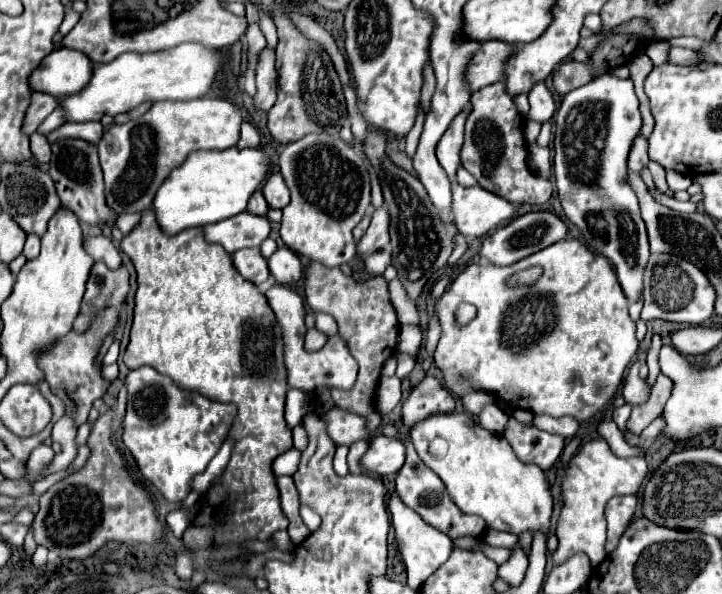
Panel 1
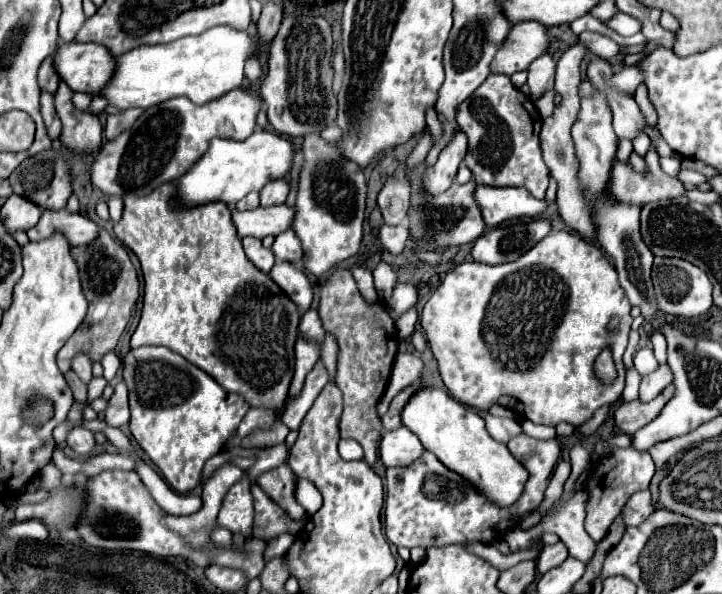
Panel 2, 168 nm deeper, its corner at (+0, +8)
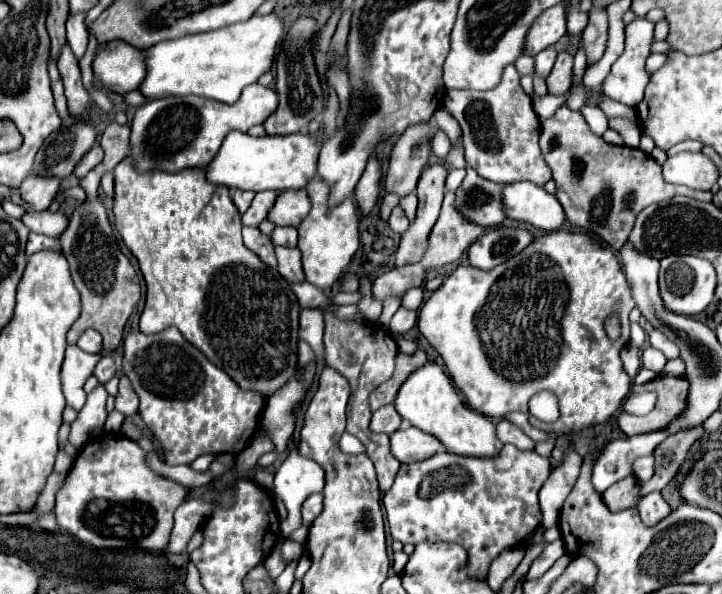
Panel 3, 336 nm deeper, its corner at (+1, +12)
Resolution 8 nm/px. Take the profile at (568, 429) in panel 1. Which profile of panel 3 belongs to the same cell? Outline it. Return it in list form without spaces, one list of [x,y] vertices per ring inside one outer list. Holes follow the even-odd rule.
[[[570,450],[564,460],[552,470],[548,480],[540,490],[540,510],[542,510],[542,526],[550,528],[558,524],[558,514],[566,494],[572,490],[578,480],[582,466],[582,456],[576,450]]]

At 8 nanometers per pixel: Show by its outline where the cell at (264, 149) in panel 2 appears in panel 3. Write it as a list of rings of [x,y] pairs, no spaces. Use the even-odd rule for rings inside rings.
[[[232,130],[216,158],[204,168],[206,180],[212,184],[224,184],[238,190],[298,190],[316,176],[318,160],[318,142],[310,134],[288,134],[288,136],[250,136],[238,130]]]

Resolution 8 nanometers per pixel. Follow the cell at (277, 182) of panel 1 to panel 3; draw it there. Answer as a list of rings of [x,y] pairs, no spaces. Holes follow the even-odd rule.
[[[264,190],[264,192],[258,192],[256,198],[252,200],[250,208],[248,208],[246,214],[242,216],[242,224],[246,224],[246,226],[258,226],[258,224],[266,218],[266,214],[268,214],[268,210],[272,208],[276,196],[278,196],[276,190]]]

